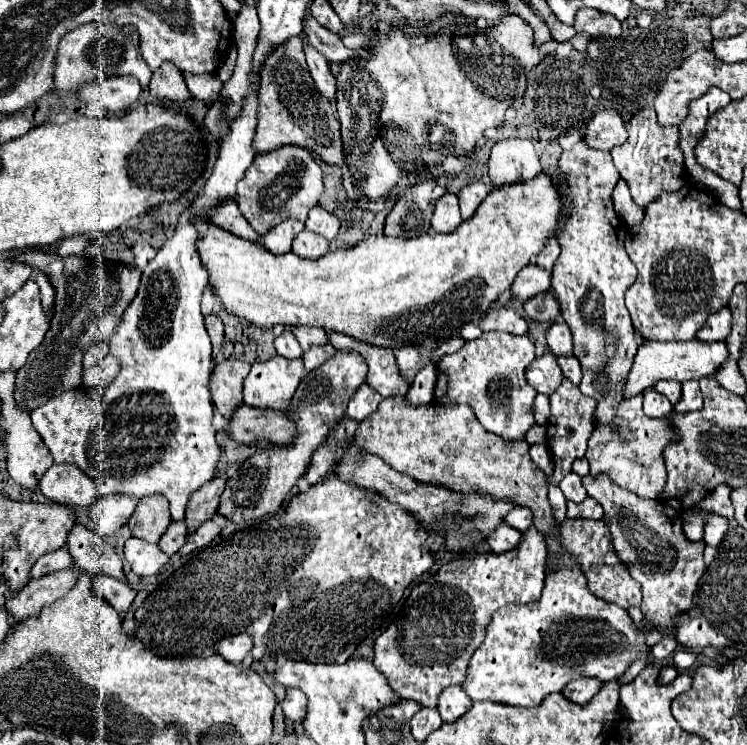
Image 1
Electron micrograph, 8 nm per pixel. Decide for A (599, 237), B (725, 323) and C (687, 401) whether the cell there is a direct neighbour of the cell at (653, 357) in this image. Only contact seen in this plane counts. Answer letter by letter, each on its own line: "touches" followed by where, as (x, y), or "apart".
A: touches (629, 371)
B: touches (709, 341)
C: touches (690, 379)

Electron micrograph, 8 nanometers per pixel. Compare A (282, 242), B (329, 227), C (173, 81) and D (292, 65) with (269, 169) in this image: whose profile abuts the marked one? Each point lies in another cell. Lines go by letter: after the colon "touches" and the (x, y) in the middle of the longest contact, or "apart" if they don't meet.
A: touches (283, 221)
B: touches (308, 212)
C: apart
D: touches (288, 144)

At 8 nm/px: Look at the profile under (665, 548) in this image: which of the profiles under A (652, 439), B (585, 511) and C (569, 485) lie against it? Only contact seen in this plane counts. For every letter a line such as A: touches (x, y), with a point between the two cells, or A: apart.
A: touches (621, 487)
B: touches (599, 503)
C: touches (583, 486)

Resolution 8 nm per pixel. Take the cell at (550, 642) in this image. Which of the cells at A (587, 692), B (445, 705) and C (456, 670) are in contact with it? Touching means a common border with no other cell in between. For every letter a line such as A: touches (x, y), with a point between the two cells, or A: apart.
A: touches (580, 677)
B: touches (466, 692)
C: touches (494, 613)

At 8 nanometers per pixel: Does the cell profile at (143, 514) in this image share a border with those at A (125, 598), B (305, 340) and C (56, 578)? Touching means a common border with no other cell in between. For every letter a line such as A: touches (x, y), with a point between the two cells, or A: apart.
A: apart
B: apart
C: apart

